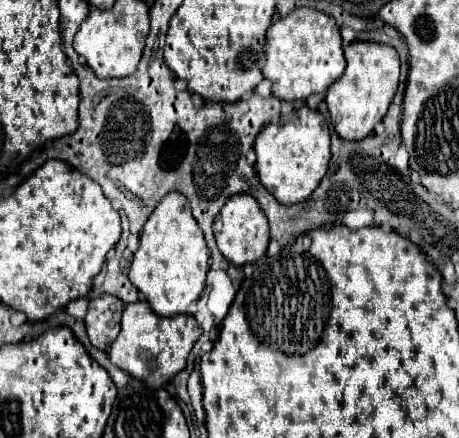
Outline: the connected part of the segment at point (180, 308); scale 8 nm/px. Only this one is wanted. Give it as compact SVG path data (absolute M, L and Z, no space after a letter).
M172 191L168 193L148 217L142 233L140 247L134 253L128 277L130 281L144 293L146 301L152 305L156 315L176 315L188 313L192 301L196 301L206 285L206 273L210 251L204 241L204 233L200 231L188 199Z

